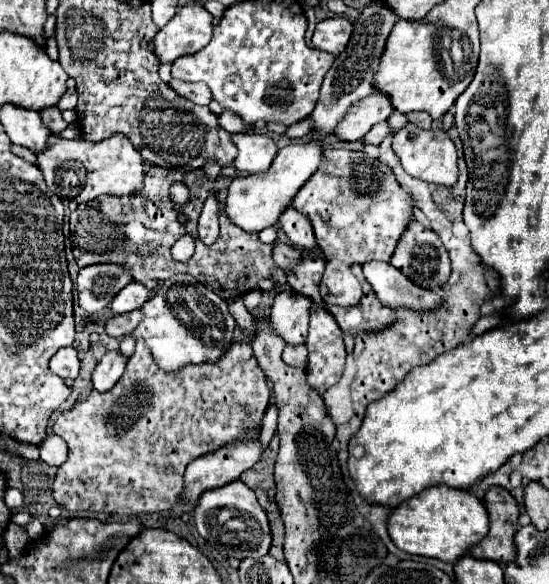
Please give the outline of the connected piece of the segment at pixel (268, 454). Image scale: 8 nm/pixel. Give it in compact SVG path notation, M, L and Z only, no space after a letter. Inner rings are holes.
M273 434L267 450L261 456L261 460L251 470L243 472L241 482L245 482L257 494L259 504L267 512L267 518L269 518L269 524L271 524L271 538L273 538L269 554L275 560L285 562L285 556L283 556L285 530L283 530L283 520L279 516L279 508L277 508L277 502L275 502L275 480L273 480L273 468L275 468L277 452L279 452L279 436Z

